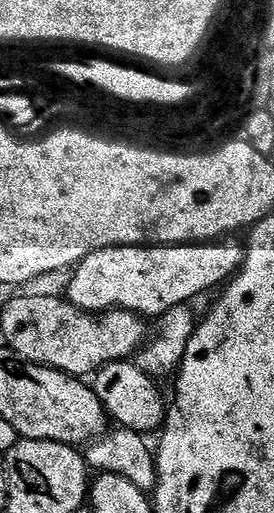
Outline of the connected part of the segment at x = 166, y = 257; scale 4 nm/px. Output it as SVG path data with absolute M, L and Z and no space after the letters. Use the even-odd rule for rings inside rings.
M228 241L199 245L149 244L139 247L107 247L104 250L96 250L67 272L68 285L64 297L78 309L95 315L124 310L146 319L149 317L163 318L173 310L176 304L187 304L190 301L187 299L195 297L194 289L199 285L200 278L212 276L214 282L222 285L236 275L238 266L242 264L243 248L241 244L224 242ZM176 268L180 269L183 274L184 286L174 283Z

